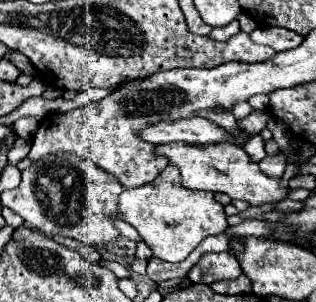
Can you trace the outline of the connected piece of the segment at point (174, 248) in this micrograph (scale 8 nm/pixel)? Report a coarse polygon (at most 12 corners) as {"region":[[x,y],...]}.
{"region":[[176,165],[126,189],[120,215],[154,257],[185,260],[228,229],[212,191]]}

